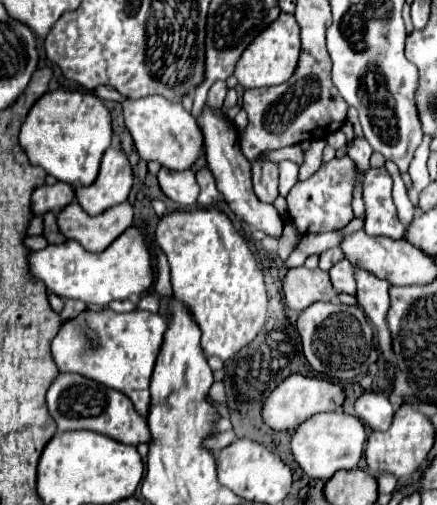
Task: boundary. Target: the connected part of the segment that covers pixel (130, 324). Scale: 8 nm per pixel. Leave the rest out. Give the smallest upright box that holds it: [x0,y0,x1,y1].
[50,307,168,417]

